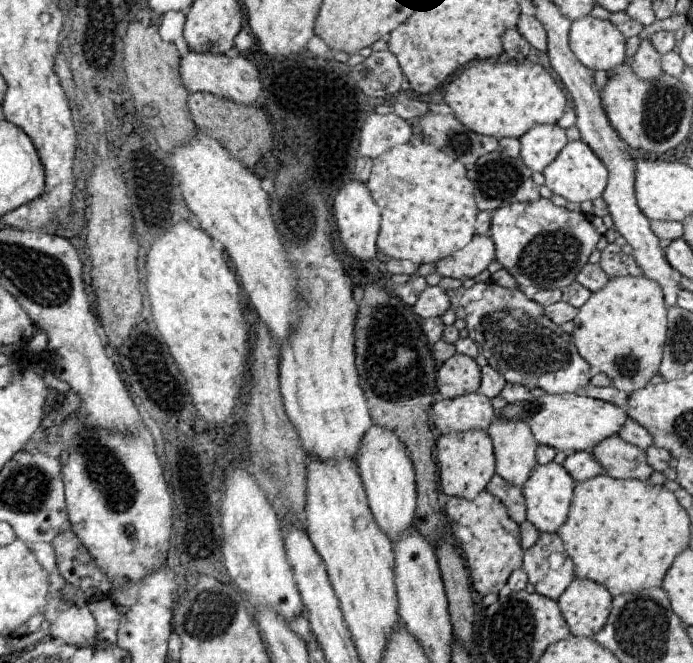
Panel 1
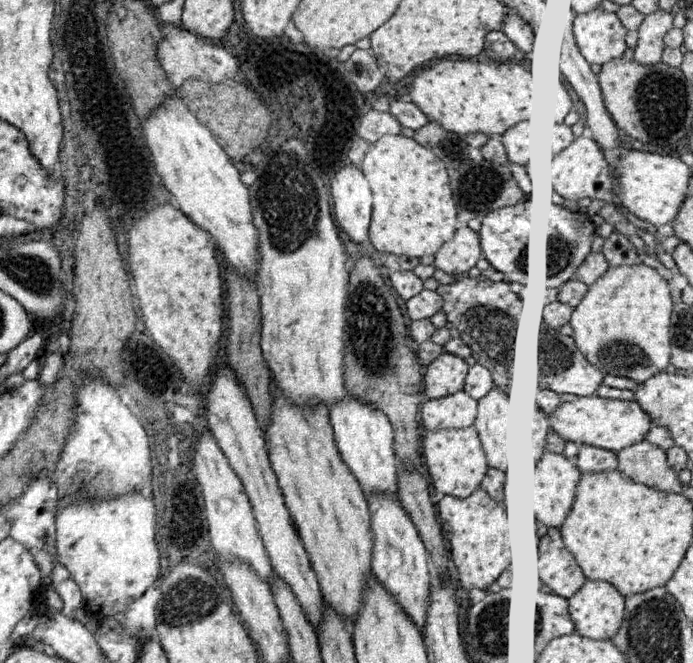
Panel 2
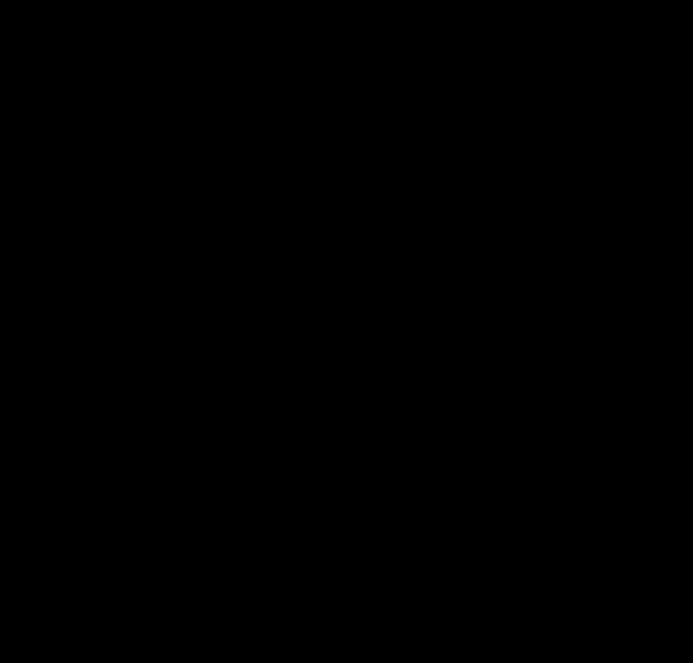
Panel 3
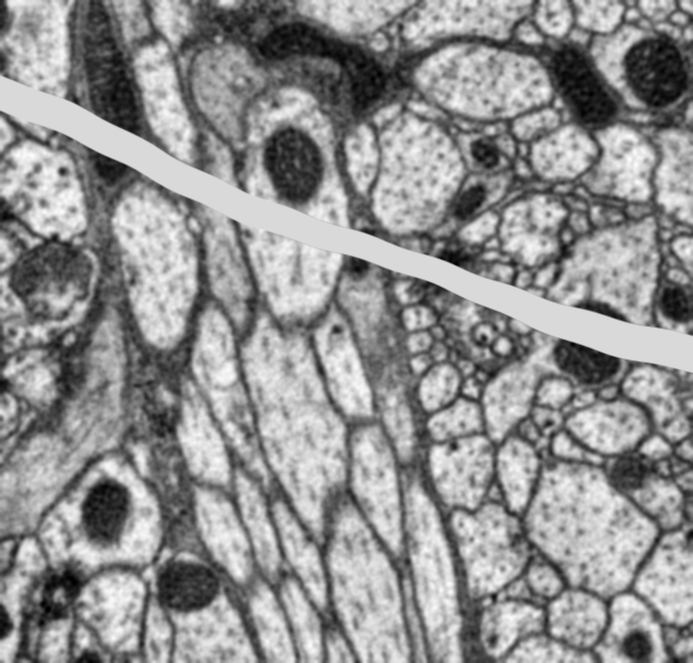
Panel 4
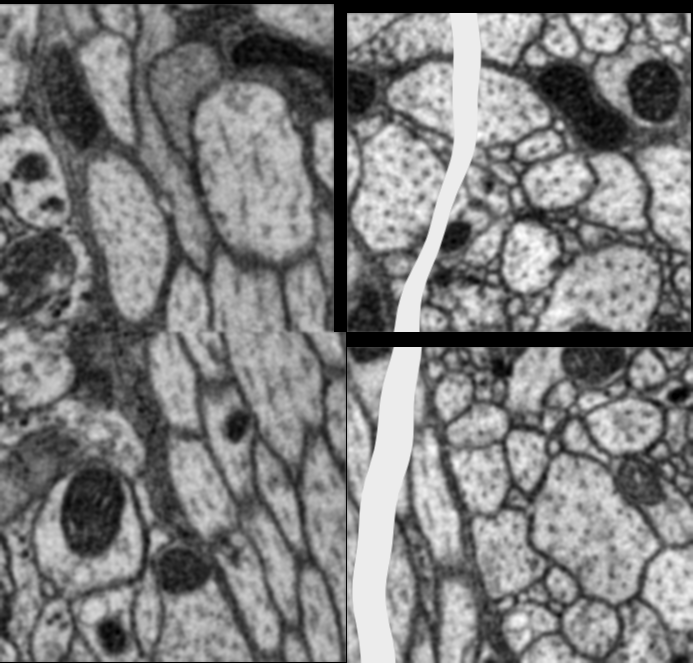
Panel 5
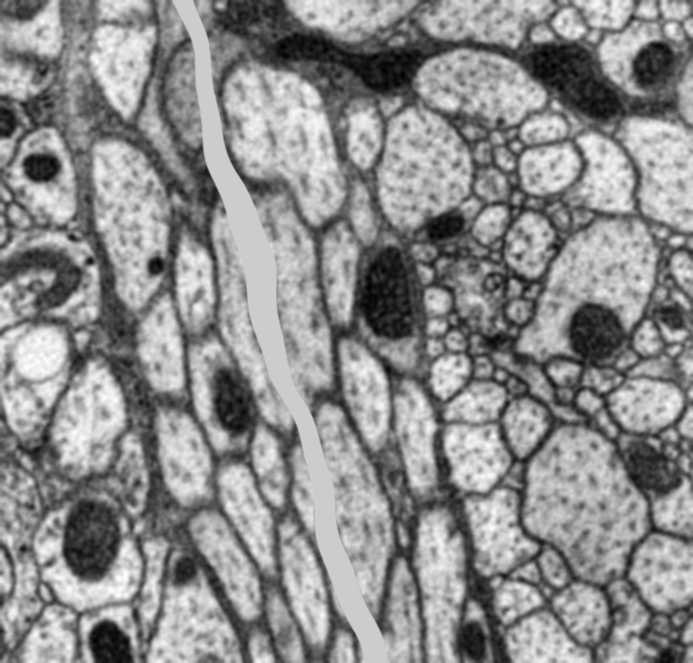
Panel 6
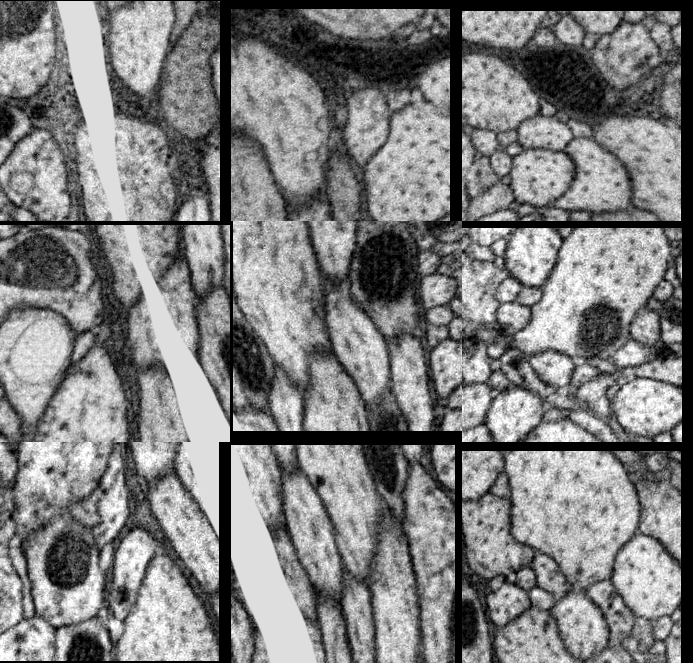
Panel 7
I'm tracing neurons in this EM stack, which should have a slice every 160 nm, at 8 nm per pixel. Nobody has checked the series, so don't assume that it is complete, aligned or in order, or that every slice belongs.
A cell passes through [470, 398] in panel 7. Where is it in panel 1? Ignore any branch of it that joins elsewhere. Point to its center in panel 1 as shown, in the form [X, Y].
[471, 412]

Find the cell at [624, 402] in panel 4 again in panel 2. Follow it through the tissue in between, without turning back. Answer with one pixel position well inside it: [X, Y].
[609, 424]

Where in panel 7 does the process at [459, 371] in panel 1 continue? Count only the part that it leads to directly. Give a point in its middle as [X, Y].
[452, 363]

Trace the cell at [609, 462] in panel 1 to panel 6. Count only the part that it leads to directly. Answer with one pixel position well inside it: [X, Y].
[675, 508]

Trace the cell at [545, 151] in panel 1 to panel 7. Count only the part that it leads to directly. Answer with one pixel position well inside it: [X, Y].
[540, 132]

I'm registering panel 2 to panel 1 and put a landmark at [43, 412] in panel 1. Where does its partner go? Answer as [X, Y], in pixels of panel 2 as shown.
[40, 412]

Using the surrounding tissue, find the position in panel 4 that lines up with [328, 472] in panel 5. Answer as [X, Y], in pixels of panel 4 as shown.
[338, 486]

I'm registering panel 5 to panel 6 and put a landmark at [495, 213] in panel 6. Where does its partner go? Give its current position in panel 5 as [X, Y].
[491, 228]

